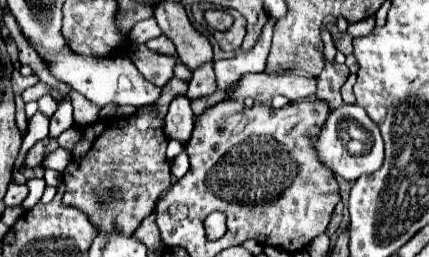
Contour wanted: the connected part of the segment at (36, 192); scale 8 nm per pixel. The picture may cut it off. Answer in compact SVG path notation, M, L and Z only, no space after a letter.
M31 178L27 182L27 186L29 186L29 198L25 198L25 202L23 202L23 208L25 210L33 208L39 202L39 198L43 196L43 190L45 190L47 184L43 178Z

